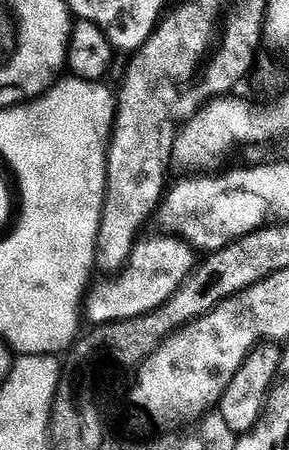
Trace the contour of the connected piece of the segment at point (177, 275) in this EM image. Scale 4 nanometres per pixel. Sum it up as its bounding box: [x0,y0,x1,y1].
[83,234,196,327]

